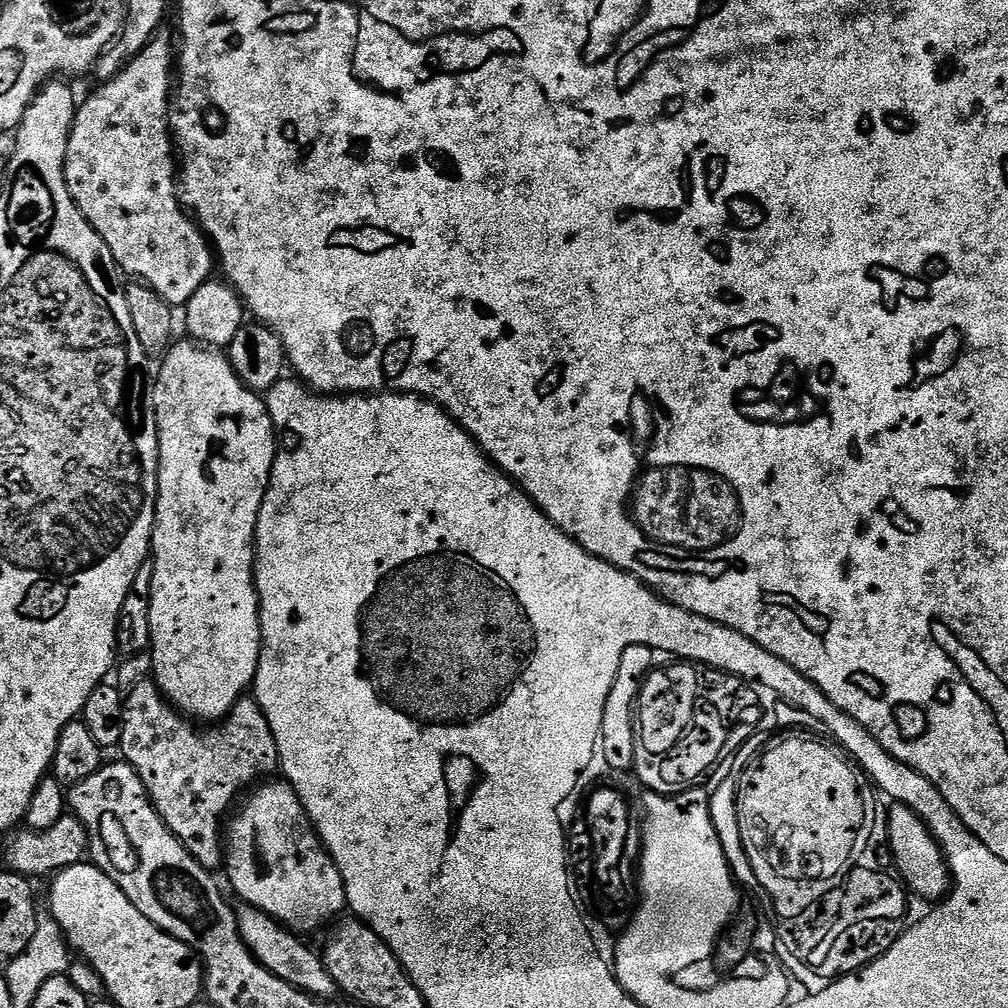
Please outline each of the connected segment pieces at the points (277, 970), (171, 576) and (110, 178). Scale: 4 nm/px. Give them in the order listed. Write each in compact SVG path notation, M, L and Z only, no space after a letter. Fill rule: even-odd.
M240 906L236 908L236 921L240 937L244 944L254 954L254 958L270 974L290 982L299 992L307 992L313 998L319 998L327 1002L332 995L337 995L338 989L334 978L330 978L330 970L324 964L324 957L319 951L316 952L307 944L307 939L301 938L291 928L285 928L279 924L270 914L251 906Z
M191 339L173 343L159 361L154 376L156 393L156 425L160 439L160 474L156 481L156 524L152 527L150 559L154 566L152 575L152 597L150 598L150 634L152 635L152 671L154 683L164 693L169 704L185 717L219 722L232 711L232 707L245 695L244 692L256 683L256 671L260 662L262 630L260 629L260 599L256 593L256 523L270 486L270 474L278 451L278 433L268 413L265 397L251 392L238 378L227 355L223 351L201 346Z
M164 34L153 38L131 62L127 64L124 71L117 74L112 80L103 81L93 96L83 97L82 103L76 109L76 117L72 123L72 133L68 139L68 149L64 159L64 173L70 194L74 202L79 206L80 212L94 226L94 230L110 246L110 254L114 254L116 264L121 273L128 272L137 281L143 282L157 292L167 304L173 306L187 306L190 298L198 291L207 280L214 276L214 249L204 234L203 228L196 223L195 219L186 211L181 193L178 191L178 160L174 155L174 137L170 127L170 101L174 96L174 44L164 37Z

